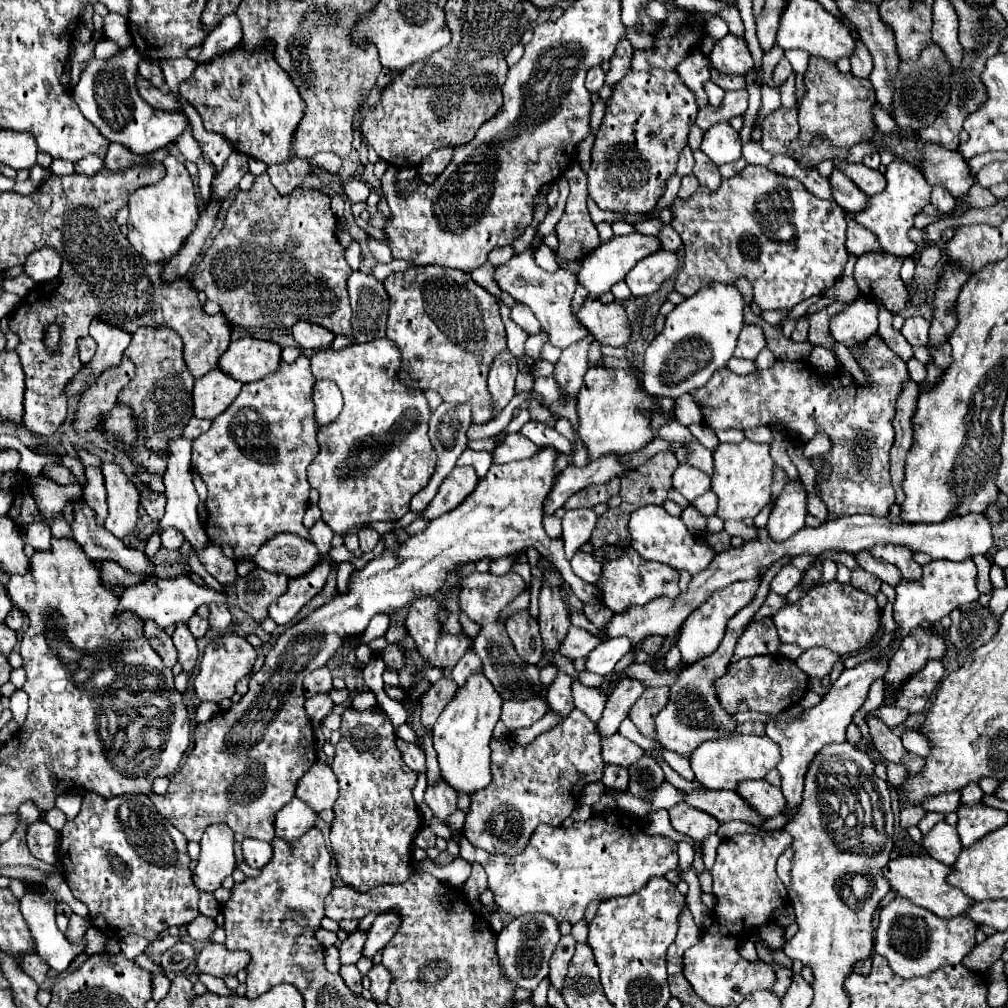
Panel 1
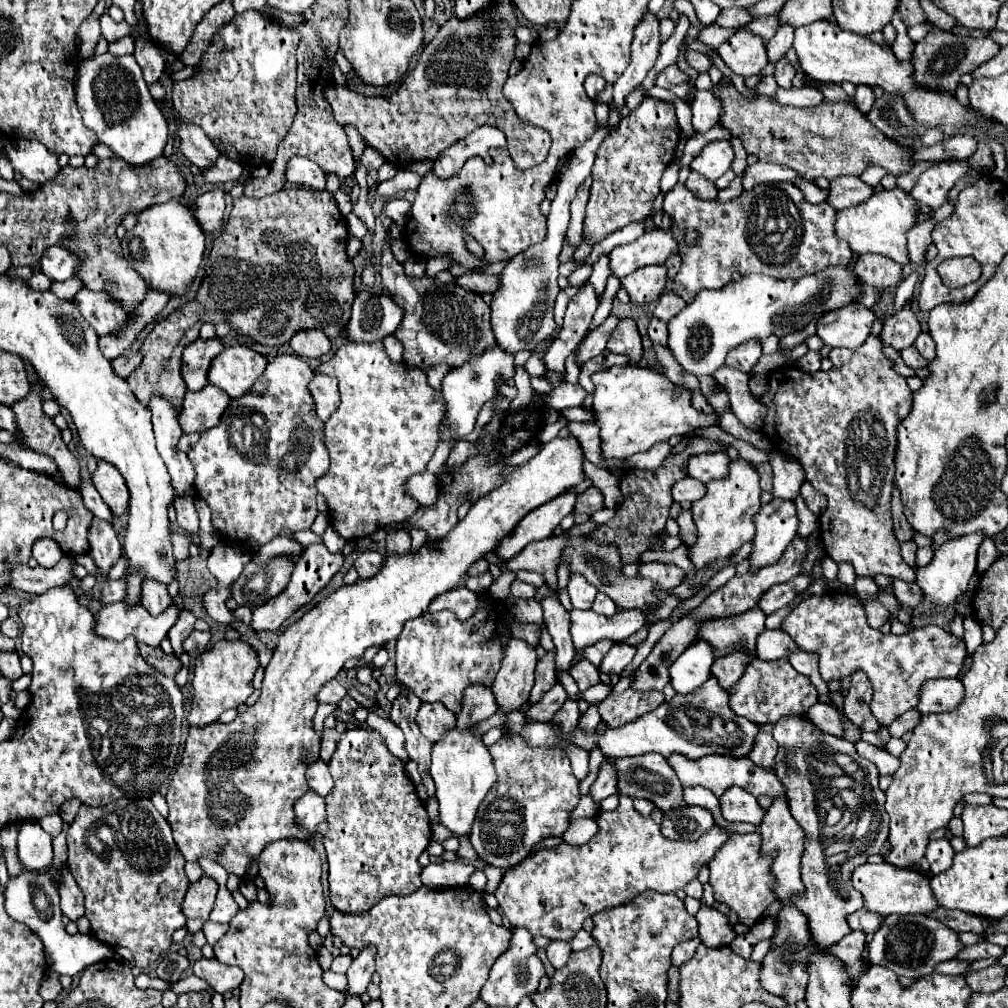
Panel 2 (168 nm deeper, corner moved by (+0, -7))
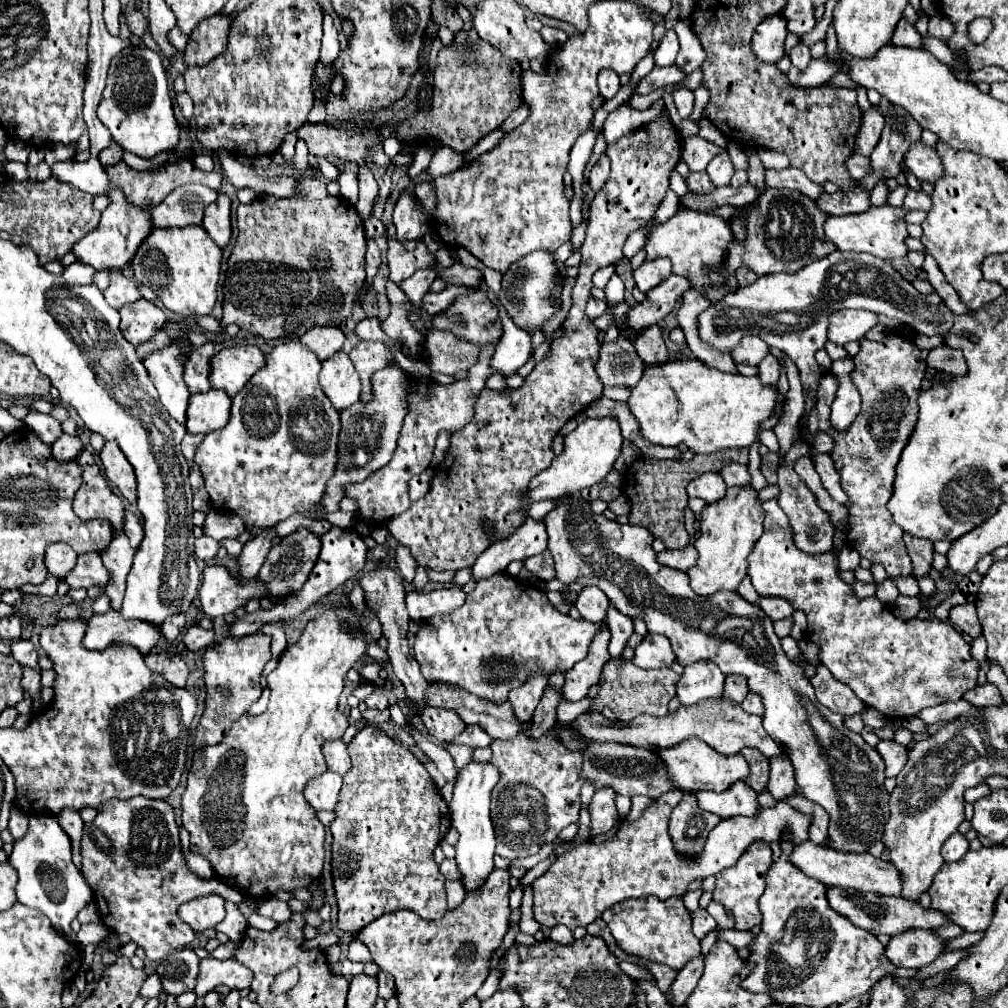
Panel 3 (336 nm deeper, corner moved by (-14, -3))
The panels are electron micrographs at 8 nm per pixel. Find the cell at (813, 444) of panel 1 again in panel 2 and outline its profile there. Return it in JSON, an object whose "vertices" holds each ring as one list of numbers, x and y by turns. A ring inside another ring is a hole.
{"vertices":[[772,452,770,465,774,467,774,485,772,485,772,497,784,497,794,499,800,493,804,471,800,469,800,463,792,456,783,453]]}

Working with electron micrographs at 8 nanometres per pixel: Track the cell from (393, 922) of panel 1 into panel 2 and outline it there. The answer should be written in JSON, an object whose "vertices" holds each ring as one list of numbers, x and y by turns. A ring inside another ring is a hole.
{"vertices":[[368,947,368,949,360,951,360,955,354,959,350,969,346,971,348,985,346,985,344,995,360,997,362,993,366,993,370,977,374,975,374,955,372,953,374,953,374,949]]}

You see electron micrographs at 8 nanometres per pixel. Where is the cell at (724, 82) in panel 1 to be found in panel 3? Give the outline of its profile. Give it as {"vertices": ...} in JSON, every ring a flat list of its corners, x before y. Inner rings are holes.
{"vertices":[[678,21,674,25,674,31,678,33,678,39,680,39,680,51,676,57,676,65,680,69,686,69,686,73,692,73,704,63,706,51,700,45,700,39,692,33,692,29,684,21]]}

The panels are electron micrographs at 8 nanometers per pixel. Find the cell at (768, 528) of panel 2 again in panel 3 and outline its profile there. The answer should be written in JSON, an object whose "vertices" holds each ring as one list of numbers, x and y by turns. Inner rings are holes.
{"vertices":[[768,499,768,501,762,503,762,507,764,507,764,511,766,511,766,517,764,517,764,533,762,533,762,537,756,541,754,551,752,551,750,557,748,557,748,563,750,563,748,575,750,575,750,579,752,579,754,589,758,591,758,595,784,595,786,599,790,599,790,603,794,605,794,609,802,609,802,611,806,613,806,617,808,617,806,637,808,637,810,641,814,641,816,645,820,645,820,661,822,661,822,665,826,665,826,667,830,669,830,673,832,673,838,681,842,681,844,685,848,685,866,705,878,709,878,711,880,711,882,715,886,715,888,719,912,717,912,715,916,715,920,709,926,709,926,707,932,707,932,705,940,705,940,703,946,703,946,701,958,701,958,699,962,699,962,695,964,695,966,691,970,691,972,687,976,687,976,677,978,677,980,665,978,665,978,661,970,655,970,645,962,639,962,633,958,633,952,625,948,625,948,623,944,623,944,621,938,621,938,619,932,619,932,621,930,621,930,619,926,619,926,621,924,621,924,619,902,621,902,619,894,617,892,609,890,609,888,605,884,605,882,601,878,601,876,597,862,599,862,601,856,599,854,593,852,593,852,589,850,589,850,585,846,585,844,581,838,579,838,565,836,565,836,559,832,557,832,553,806,555,806,553,802,553,802,551,794,545,794,531,792,531,790,523,788,523,786,513,780,509,778,499]]}

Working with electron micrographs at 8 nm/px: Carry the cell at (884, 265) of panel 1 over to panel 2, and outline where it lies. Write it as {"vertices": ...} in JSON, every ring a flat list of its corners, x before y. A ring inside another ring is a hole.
{"vertices":[[860,255,854,263,854,271,864,289,860,303,866,307,872,307,876,303,878,289,892,287,902,281,902,267,880,255]]}

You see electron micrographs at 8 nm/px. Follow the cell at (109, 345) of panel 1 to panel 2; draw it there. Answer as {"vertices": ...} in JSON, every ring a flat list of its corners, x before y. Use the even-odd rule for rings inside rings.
{"vertices":[[80,289,76,293,78,309,84,315,84,319,98,331,98,335,116,333,126,323,126,311,122,309,120,301,114,297,108,297,106,293]]}

